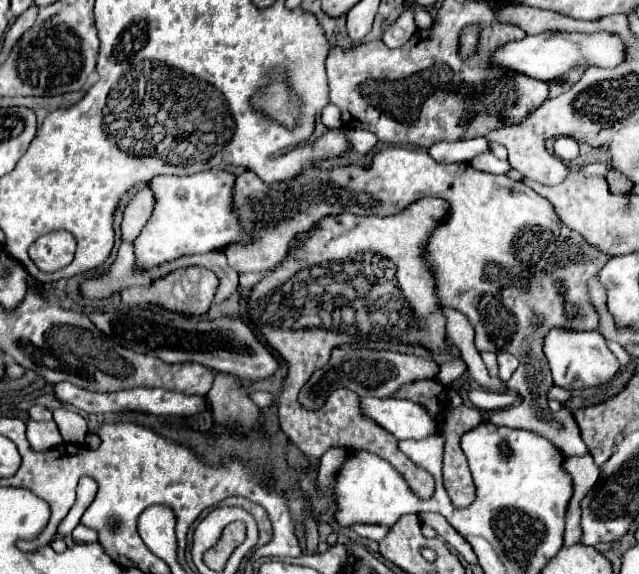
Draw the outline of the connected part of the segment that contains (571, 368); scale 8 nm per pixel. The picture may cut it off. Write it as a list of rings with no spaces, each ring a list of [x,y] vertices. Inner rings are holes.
[[[552,328],[546,338],[544,338],[544,354],[546,360],[552,368],[554,374],[554,384],[566,390],[572,388],[588,388],[588,386],[598,386],[604,382],[610,382],[620,368],[616,356],[606,348],[604,336],[598,334],[596,330],[590,332],[578,332],[578,330],[568,330],[568,328]]]

